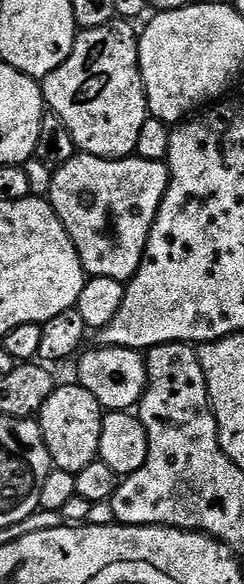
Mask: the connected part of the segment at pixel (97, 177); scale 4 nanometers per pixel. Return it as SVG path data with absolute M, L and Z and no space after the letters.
M80 152L66 164L55 167L47 197L78 252L85 275L127 283L142 264L152 225L167 191L168 168L164 162L151 162L135 156L113 160Z

